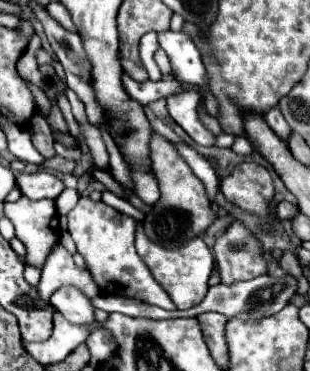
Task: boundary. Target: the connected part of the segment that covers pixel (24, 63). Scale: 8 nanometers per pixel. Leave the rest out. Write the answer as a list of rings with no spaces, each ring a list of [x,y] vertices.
[[[33,35],[27,51],[21,55],[21,59],[17,61],[17,71],[23,79],[27,79],[29,83],[33,83],[35,87],[47,91],[47,77],[39,71],[39,63],[37,63],[37,51],[41,49],[41,39],[37,35]]]

